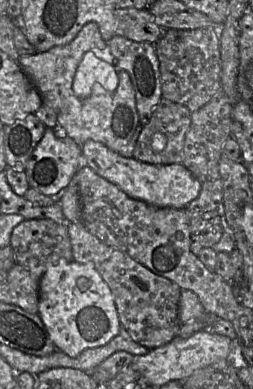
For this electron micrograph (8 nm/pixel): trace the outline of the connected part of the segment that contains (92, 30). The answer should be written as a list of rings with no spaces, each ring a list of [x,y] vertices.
[[[95,22],[85,24],[70,43],[53,47],[47,52],[21,56],[18,64],[39,91],[43,105],[56,112],[57,123],[66,131],[68,137],[79,145],[93,140],[120,152],[121,148],[128,144],[140,122],[135,89],[129,73],[120,69],[119,84],[115,91],[109,92],[101,84],[95,83],[89,97],[76,96],[73,91],[74,76],[84,54],[88,51],[116,67],[117,61]]]

